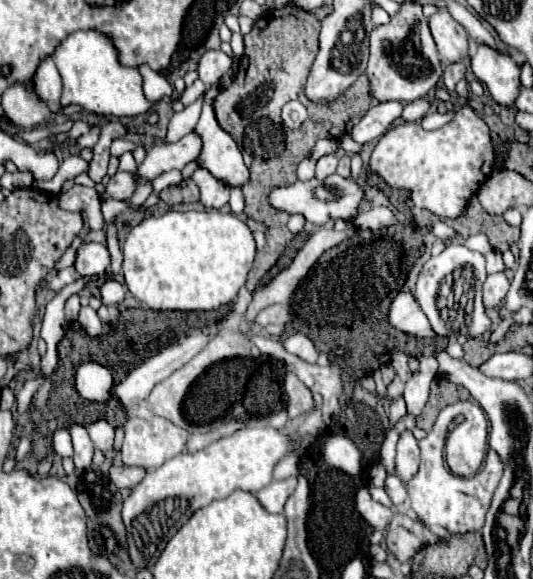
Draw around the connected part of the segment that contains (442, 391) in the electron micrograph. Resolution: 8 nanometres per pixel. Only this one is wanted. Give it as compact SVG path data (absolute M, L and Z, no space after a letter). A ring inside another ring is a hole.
M436 376L430 384L430 400L426 402L426 408L424 408L422 416L418 418L418 428L428 432L434 426L434 420L436 420L438 412L448 404L458 402L464 396L464 392L466 390L462 386L448 382L444 376Z

